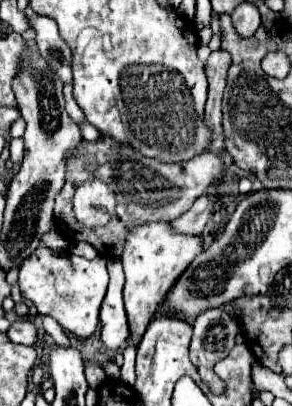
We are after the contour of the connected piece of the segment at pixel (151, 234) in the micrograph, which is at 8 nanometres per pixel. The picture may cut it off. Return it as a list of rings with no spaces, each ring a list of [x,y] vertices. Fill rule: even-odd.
[[[145,222],[131,226],[127,230],[121,264],[125,272],[125,310],[129,318],[131,338],[135,344],[141,340],[147,324],[151,322],[157,306],[173,286],[173,282],[181,276],[181,272],[193,262],[193,258],[203,250],[203,236],[189,236],[175,232],[171,222]]]

